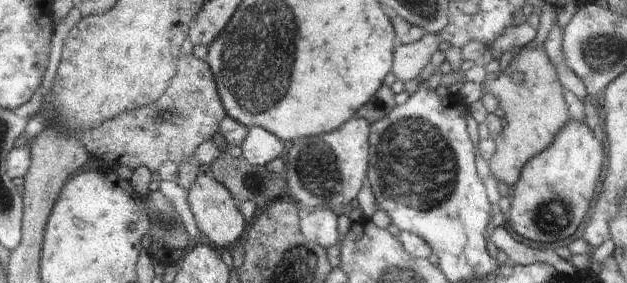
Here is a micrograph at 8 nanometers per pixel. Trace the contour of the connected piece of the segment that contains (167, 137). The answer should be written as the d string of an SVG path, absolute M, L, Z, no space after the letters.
M193 52L183 53L178 56L177 70L174 78L170 80L169 88L154 103L122 112L98 127L84 128L79 134L92 156L101 158L106 163L129 166L132 170L138 166L146 166L152 172L157 172L162 162L173 161L180 165L185 159L193 156L200 144L211 140L213 134L218 132L221 121L226 116L210 66Z

